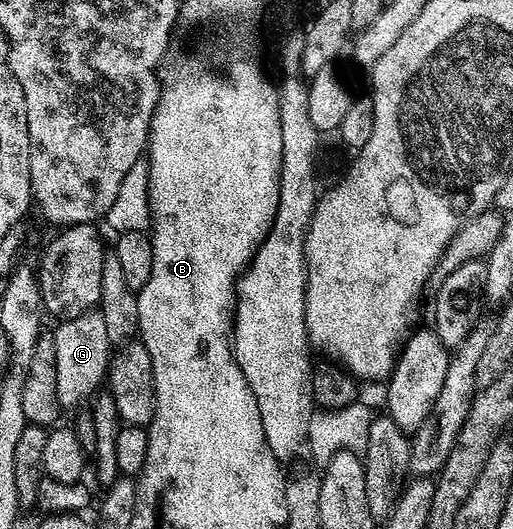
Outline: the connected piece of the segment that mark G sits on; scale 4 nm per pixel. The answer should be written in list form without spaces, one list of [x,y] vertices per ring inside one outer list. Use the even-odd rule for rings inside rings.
[[[99,311],[81,313],[70,321],[62,321],[51,333],[55,343],[55,383],[59,391],[62,410],[76,410],[90,400],[102,388],[109,372],[111,343],[107,339],[107,323]]]

